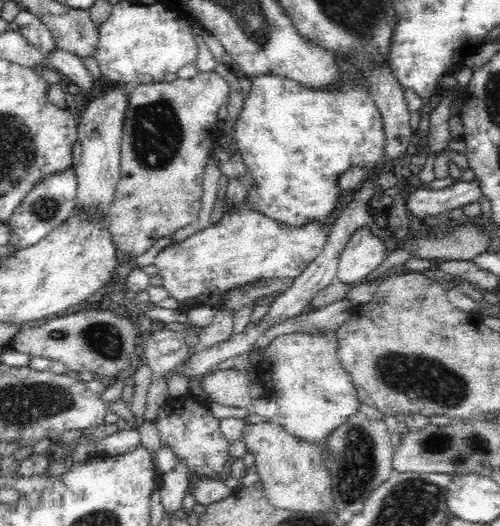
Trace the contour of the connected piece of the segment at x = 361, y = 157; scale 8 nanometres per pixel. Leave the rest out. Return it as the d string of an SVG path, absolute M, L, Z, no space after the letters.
M342 72L341 80L339 81L339 88L308 88L292 79L288 79L276 74L264 74L248 77L250 78L250 92L243 99L243 109L236 121L236 127L234 127L235 143L237 149L240 151L242 159L245 163L246 174L252 177L255 181L254 188L248 188L248 195L245 198L248 202L248 206L252 206L252 210L258 210L260 214L268 216L270 219L280 224L286 224L286 226L303 226L304 224L310 223L310 221L325 220L330 217L331 213L336 213L336 205L338 205L341 191L336 187L338 178L348 171L350 167L365 167L370 172L373 172L378 164L382 162L384 157L384 131L383 131L383 120L377 105L372 99L371 93L360 81L352 80L352 77L348 77L348 74Z

